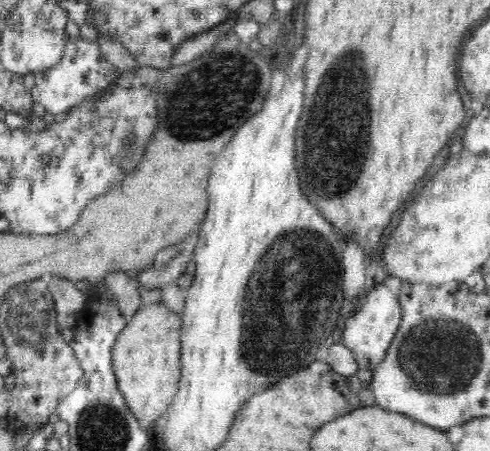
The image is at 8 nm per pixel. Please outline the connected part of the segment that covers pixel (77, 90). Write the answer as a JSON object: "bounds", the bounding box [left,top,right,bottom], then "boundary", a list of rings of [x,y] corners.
{"bounds":[23,35,121,118],"boundary":[[[79,35],[77,39],[67,36],[61,59],[53,67],[24,75],[23,81],[34,101],[44,105],[47,113],[59,118],[90,96],[94,96],[97,91],[111,88],[121,74],[117,66],[102,57],[96,40],[91,41]]]}

